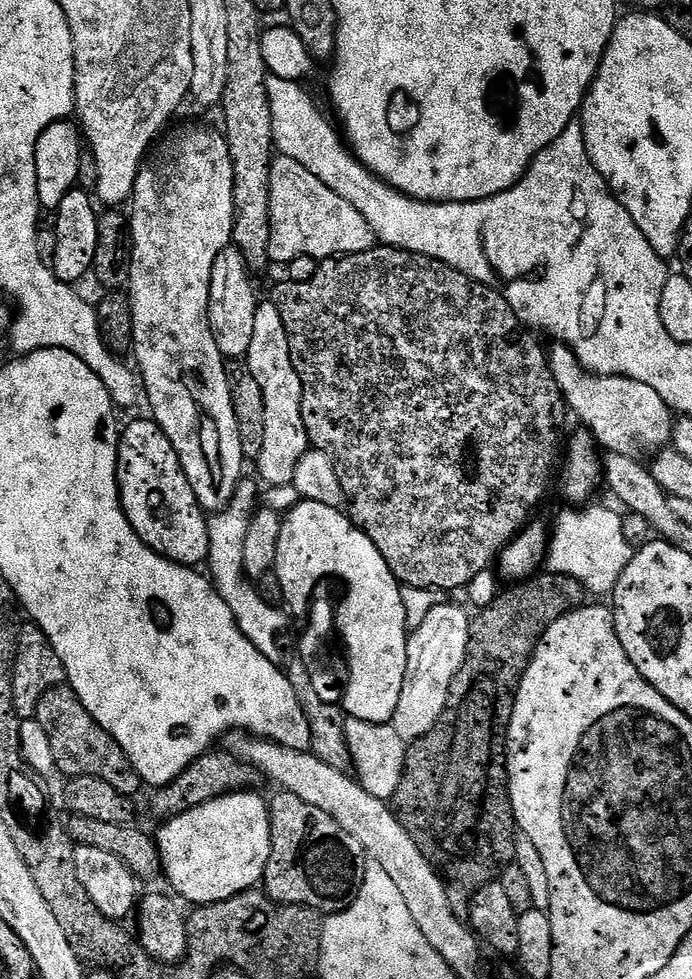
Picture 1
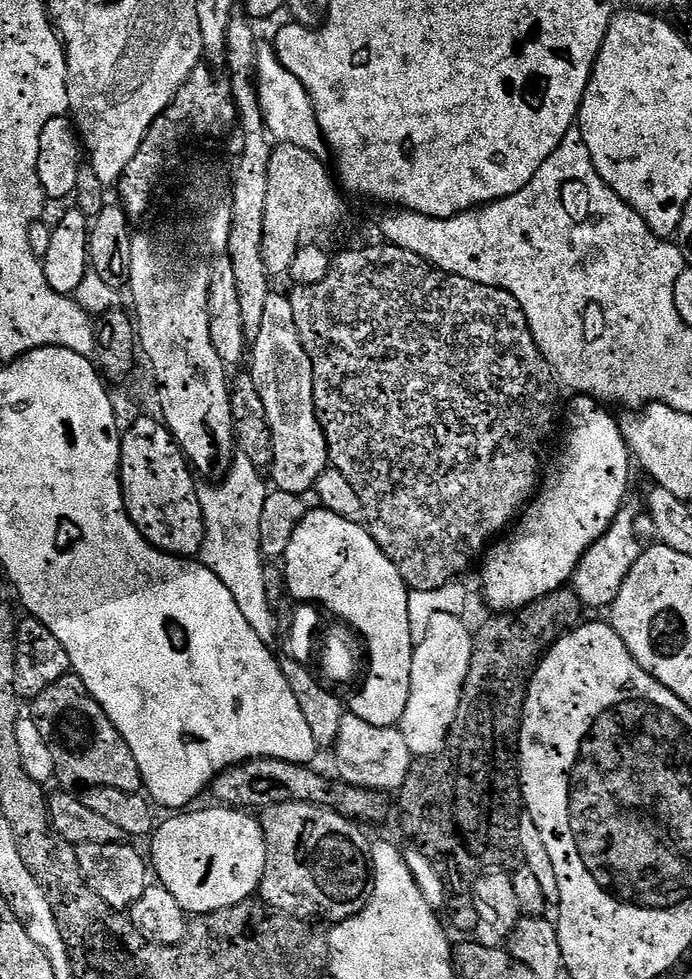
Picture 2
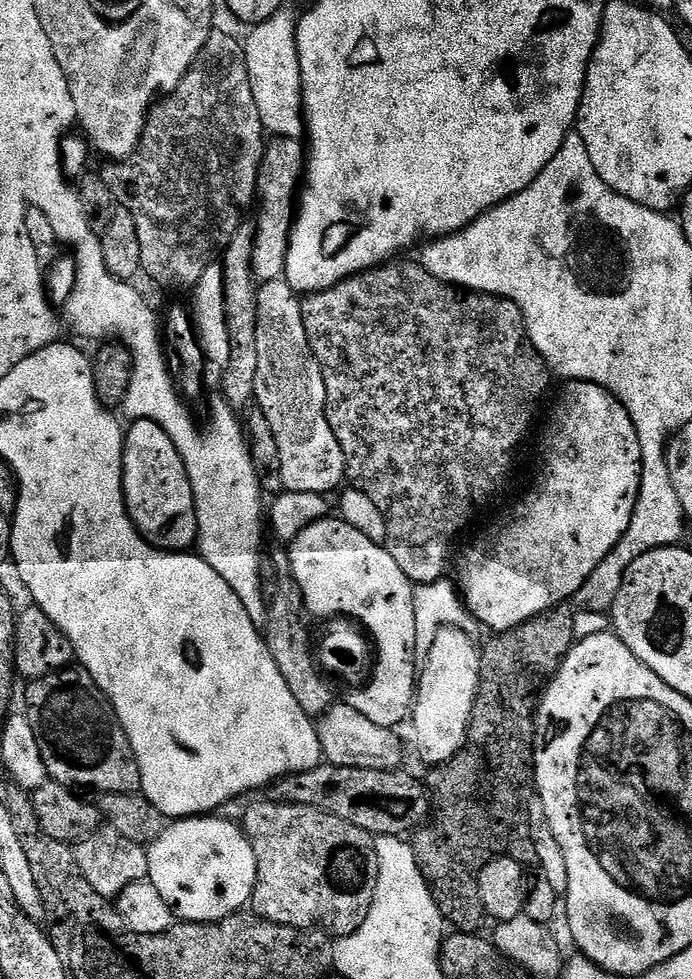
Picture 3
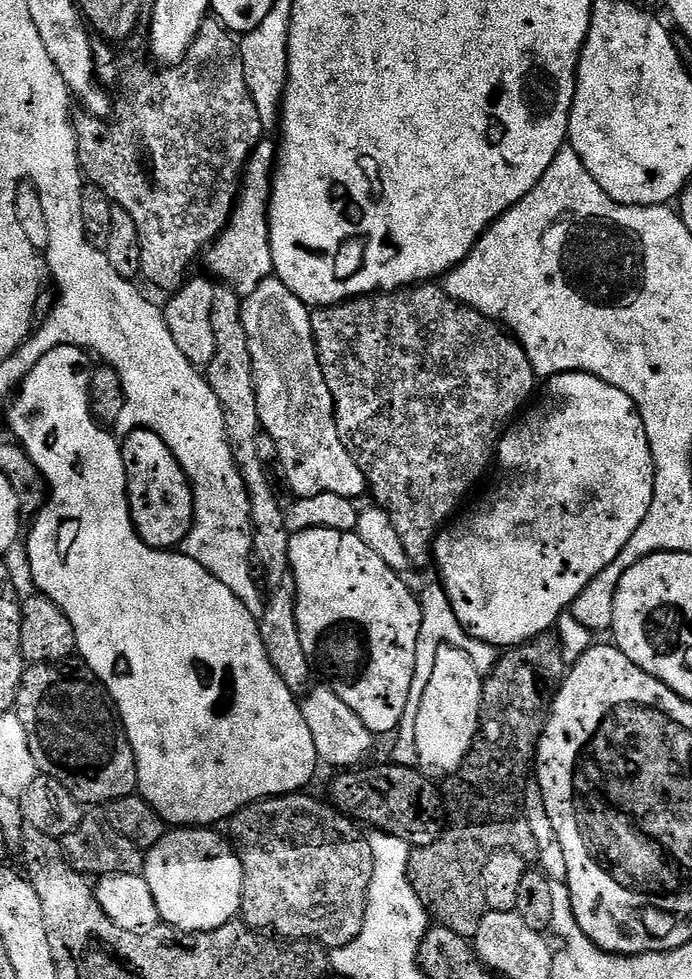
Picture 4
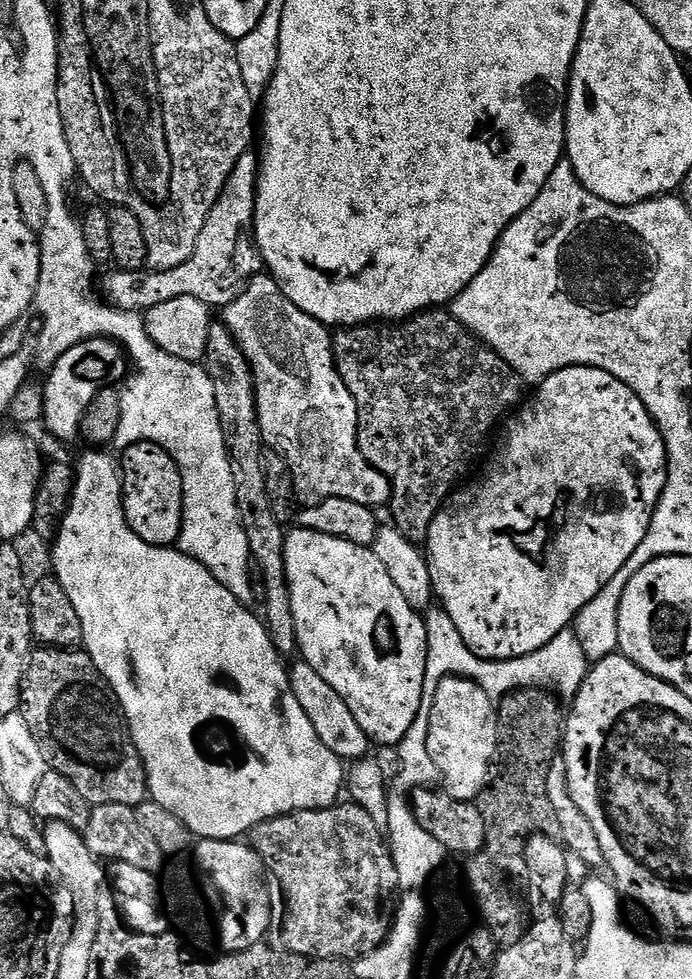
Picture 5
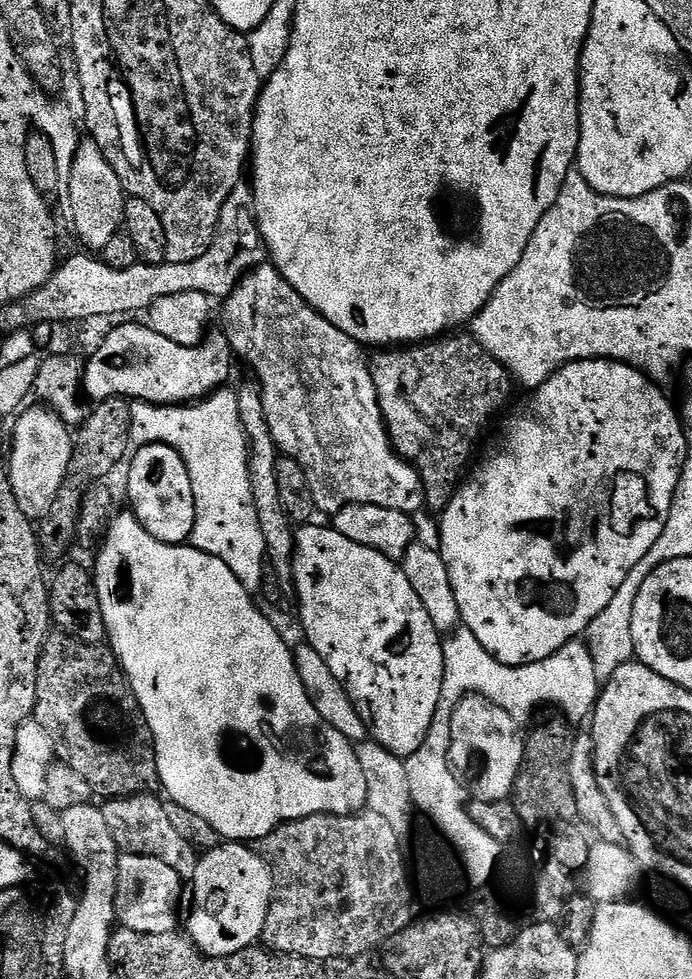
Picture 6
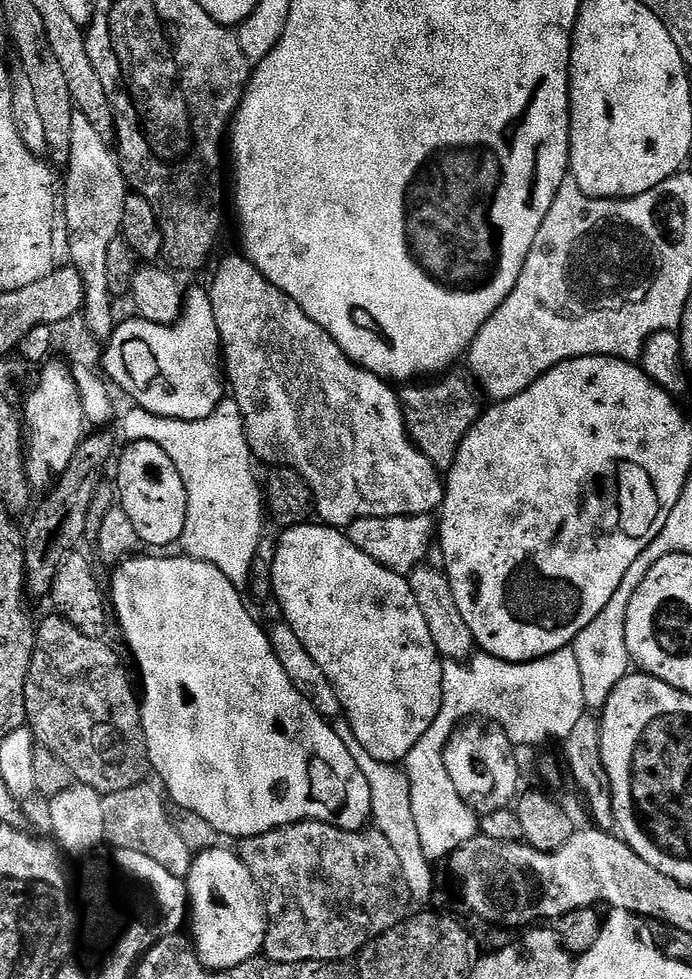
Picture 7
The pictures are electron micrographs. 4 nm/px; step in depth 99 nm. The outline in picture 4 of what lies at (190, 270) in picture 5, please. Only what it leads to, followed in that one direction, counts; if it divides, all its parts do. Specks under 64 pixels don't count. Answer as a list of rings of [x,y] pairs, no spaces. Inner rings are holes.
[[[265,138],[248,157],[247,165],[242,173],[243,185],[239,197],[232,209],[231,221],[227,228],[216,237],[207,249],[208,268],[217,276],[215,279],[233,280],[236,284],[244,284],[252,280],[253,285],[269,279],[269,270],[273,267],[273,241],[270,239],[270,216],[264,212],[264,187],[268,184],[268,171],[272,168],[272,159],[277,159],[278,144]]]

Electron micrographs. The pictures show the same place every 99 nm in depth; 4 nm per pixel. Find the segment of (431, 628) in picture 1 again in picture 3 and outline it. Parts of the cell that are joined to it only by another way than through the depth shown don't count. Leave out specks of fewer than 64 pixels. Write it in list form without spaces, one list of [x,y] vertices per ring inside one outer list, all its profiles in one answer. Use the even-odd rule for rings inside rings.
[[[463,627],[440,629],[434,636],[432,661],[423,661],[418,676],[416,699],[410,713],[410,725],[420,743],[420,756],[428,766],[438,765],[444,757],[452,755],[462,740],[472,694],[476,688],[476,670],[480,667],[481,649],[464,633]],[[440,706],[440,714],[434,714]]]

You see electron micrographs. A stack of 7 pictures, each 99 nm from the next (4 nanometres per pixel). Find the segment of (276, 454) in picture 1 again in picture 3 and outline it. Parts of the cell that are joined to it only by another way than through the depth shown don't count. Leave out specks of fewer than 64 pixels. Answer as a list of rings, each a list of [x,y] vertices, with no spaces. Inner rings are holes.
[[[281,278],[271,280],[265,284],[260,284],[256,289],[256,305],[258,306],[258,322],[256,323],[256,349],[258,350],[258,378],[256,379],[256,398],[255,403],[266,414],[270,427],[274,430],[274,438],[278,438],[278,454],[282,454],[282,482],[285,492],[319,492],[321,494],[332,494],[341,487],[340,483],[345,483],[348,463],[344,461],[344,451],[334,434],[334,430],[328,421],[327,407],[328,395],[326,394],[326,382],[320,369],[320,364],[316,361],[316,356],[312,352],[312,347],[306,334],[304,325],[304,305],[301,297],[293,290],[292,285],[287,280]]]

